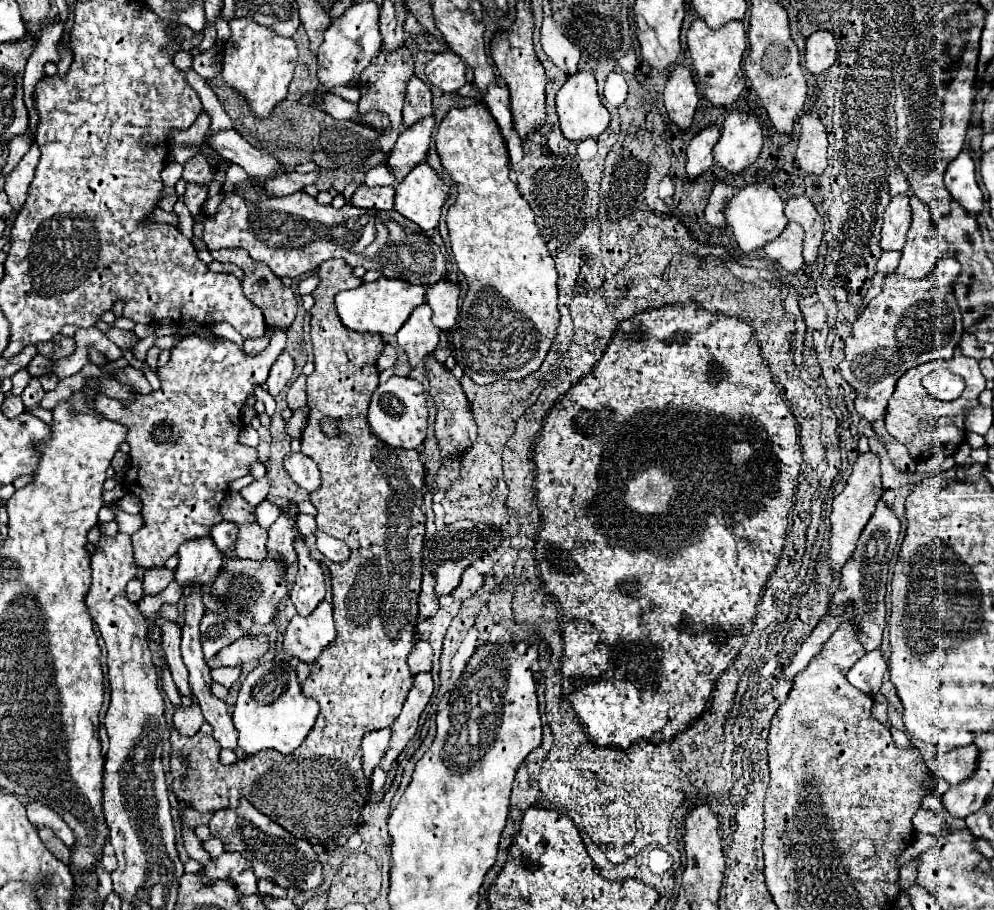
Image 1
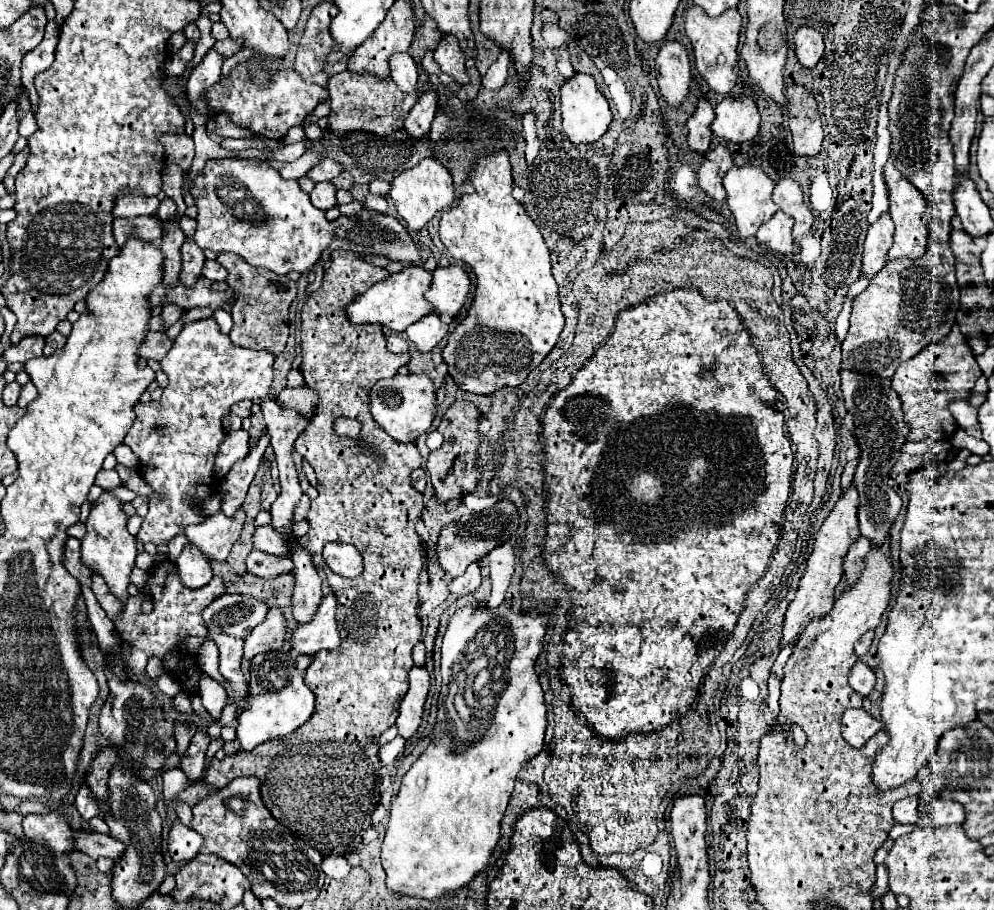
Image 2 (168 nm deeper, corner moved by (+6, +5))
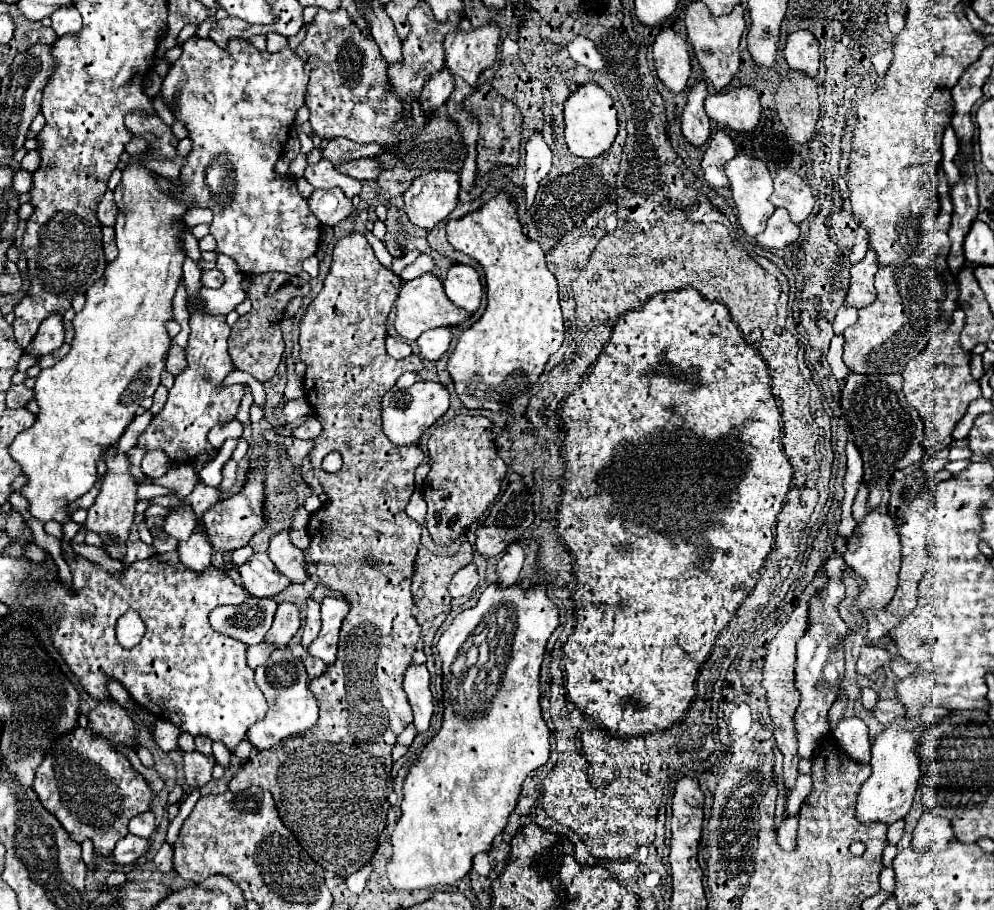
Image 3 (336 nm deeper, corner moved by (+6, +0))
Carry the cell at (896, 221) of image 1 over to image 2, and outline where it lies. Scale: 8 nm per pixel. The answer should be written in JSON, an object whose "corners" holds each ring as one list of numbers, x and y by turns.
{"corners":[[883,213,881,219,867,231,867,239,863,245,863,257,861,257,863,277,871,279,881,271,881,267,887,261,887,251,891,243,893,243,893,221,889,219,889,213]]}

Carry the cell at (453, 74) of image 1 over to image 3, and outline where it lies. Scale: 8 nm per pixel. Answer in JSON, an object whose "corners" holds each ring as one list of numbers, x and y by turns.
{"corners":[[493,24,469,32,449,32,443,40,445,66,451,74,461,76,469,86,475,86,479,74,495,62,497,42,499,28]]}

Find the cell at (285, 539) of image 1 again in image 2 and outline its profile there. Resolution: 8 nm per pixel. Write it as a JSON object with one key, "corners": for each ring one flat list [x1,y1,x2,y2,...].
{"corners":[[261,551,249,553,247,561,247,571,261,577,261,579,275,579,283,573,293,571,293,561,289,557,275,557,275,555,265,555]]}

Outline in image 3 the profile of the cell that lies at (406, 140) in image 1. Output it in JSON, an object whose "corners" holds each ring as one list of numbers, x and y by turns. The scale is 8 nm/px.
{"corners":[[443,68,433,78,429,78,429,82,425,84,425,88,421,92,421,98,419,98,421,110,427,116,435,114,447,102,451,92,453,92,453,76,449,74,447,68]]}

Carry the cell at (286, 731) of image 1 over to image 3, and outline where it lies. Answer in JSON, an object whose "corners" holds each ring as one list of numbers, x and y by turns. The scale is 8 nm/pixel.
{"corners":[[273,650,269,660,255,670,255,684,265,694,265,700,269,704,267,716,261,722,253,724,253,728,249,728,247,732,247,740,257,750,269,750,271,746,279,744,287,736,301,734,315,726,317,716,319,716,317,700,307,688,307,672,305,672,303,662,291,656,289,650]]}

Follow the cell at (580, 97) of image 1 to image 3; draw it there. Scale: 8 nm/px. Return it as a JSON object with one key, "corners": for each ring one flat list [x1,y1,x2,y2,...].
{"corners":[[595,82,581,84,565,102,565,142,569,152,581,158,595,158,609,150,617,136,617,112,611,96]]}

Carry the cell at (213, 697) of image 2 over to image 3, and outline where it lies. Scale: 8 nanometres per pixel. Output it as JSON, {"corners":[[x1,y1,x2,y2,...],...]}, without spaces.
{"corners":[[218,741,212,743,212,752,215,754,215,758,217,758,217,762,221,764,221,766,229,766,229,758,231,758,231,752,227,750,226,746]]}

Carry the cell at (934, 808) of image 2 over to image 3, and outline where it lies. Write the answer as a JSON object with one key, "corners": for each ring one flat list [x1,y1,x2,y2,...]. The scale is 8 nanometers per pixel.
{"corners":[[925,810,913,830,911,844,921,852,925,852,925,850,941,852,947,848,951,838,953,838,953,828,951,828,949,820,945,820,941,816,933,816,933,812]]}

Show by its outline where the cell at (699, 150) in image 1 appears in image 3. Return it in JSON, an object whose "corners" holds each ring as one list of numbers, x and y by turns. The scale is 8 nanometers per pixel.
{"corners":[[695,84,689,92,685,110,683,110,683,136,693,144,693,146,703,146,711,134,711,120,705,114,703,102,707,96,707,88,705,84]]}

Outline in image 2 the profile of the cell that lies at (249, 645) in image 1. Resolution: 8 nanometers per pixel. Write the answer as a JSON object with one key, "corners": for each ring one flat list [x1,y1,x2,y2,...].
{"corners":[[271,607,265,623,257,625,253,629,253,633,245,639,243,659,251,661,257,653,281,649,283,641,285,641,285,633,287,633,287,625,285,625,285,617,283,617,281,609]]}

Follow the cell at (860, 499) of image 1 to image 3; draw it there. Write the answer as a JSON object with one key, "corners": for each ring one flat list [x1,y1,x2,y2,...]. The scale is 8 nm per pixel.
{"corners":[[825,562,819,566,813,582,805,588,805,592,799,598,797,608,793,610,791,618,785,622,785,626,779,630,779,634,771,640,769,648,767,648,767,656,765,656,765,670,763,670,763,688,767,692,767,704,769,704,769,714,773,718,773,726,775,726,775,740,777,746,785,758,783,762,783,772,785,772,785,786,793,788,795,780,797,780,797,762,799,762,799,754,797,754,797,730,795,730,795,712,801,700,801,692,795,686,795,648,797,648,797,640,801,640,801,636,805,636,805,628,809,628,809,600,813,596,817,596,817,588,821,588,821,584,825,584]]}

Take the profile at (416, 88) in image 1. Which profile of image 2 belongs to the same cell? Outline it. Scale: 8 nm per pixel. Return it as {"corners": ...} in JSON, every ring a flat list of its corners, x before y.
{"corners":[[393,53,389,57,389,69,391,69,391,77,397,83,397,87,405,93,413,93,417,87,417,77,419,71,411,59,409,53]]}

